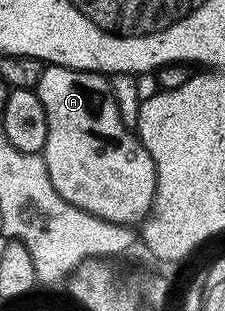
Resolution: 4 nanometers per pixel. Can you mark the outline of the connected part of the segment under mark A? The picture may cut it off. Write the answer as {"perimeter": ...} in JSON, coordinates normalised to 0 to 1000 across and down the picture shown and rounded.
{"perimeter":[[[271,206],[200,215],[151,289],[204,354],[204,469],[187,492],[222,585],[302,653],[471,714],[618,723],[658,704],[693,633],[693,537],[667,482],[622,463],[622,441],[564,412],[529,373],[484,248],[436,232],[347,232]]]}

